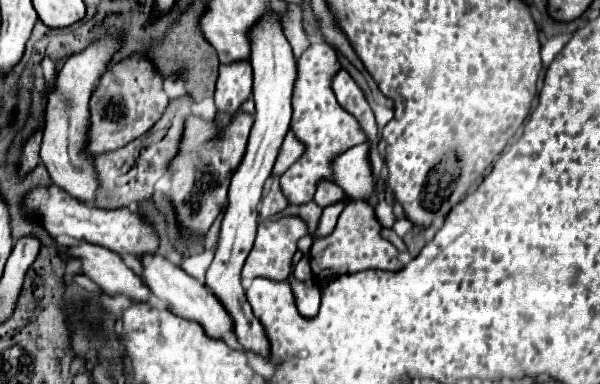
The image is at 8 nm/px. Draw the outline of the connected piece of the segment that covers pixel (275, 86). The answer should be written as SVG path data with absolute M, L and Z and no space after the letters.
M269 16L265 24L261 24L261 30L257 28L257 32L253 32L253 62L251 64L255 72L255 82L253 82L253 98L255 98L255 108L257 108L255 124L249 136L249 144L247 144L243 162L231 178L229 206L225 210L225 218L221 224L219 246L217 246L215 258L207 270L207 288L215 292L215 296L225 304L225 310L233 316L237 340L247 350L253 350L269 358L269 340L265 340L265 332L261 332L261 322L251 312L251 306L245 298L245 290L241 286L239 274L241 274L243 262L255 240L257 218L259 218L257 204L263 194L263 184L273 170L275 158L279 154L281 142L291 122L291 92L295 84L297 60L291 52L287 38L283 36L283 30L277 28L277 20L273 20L273 16Z

